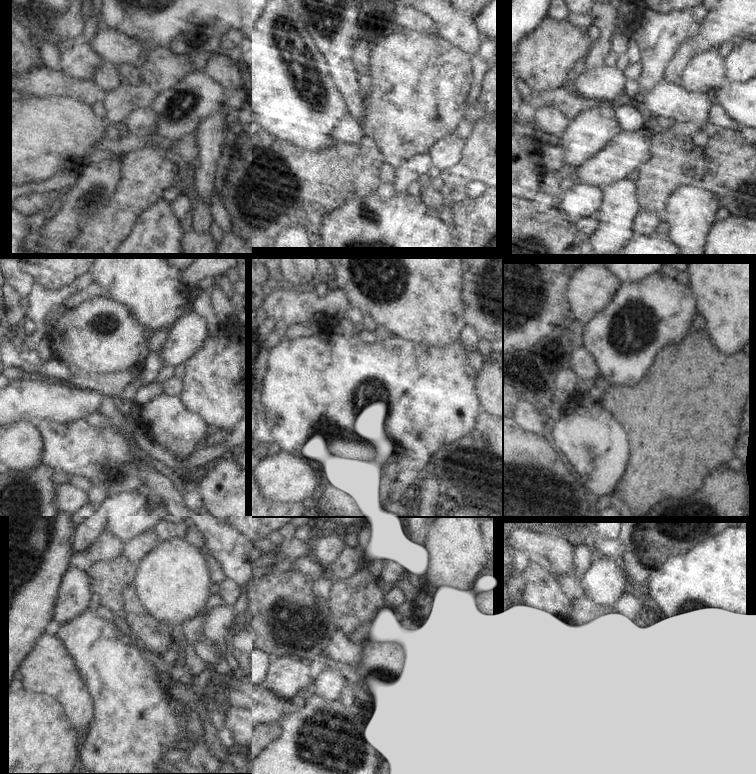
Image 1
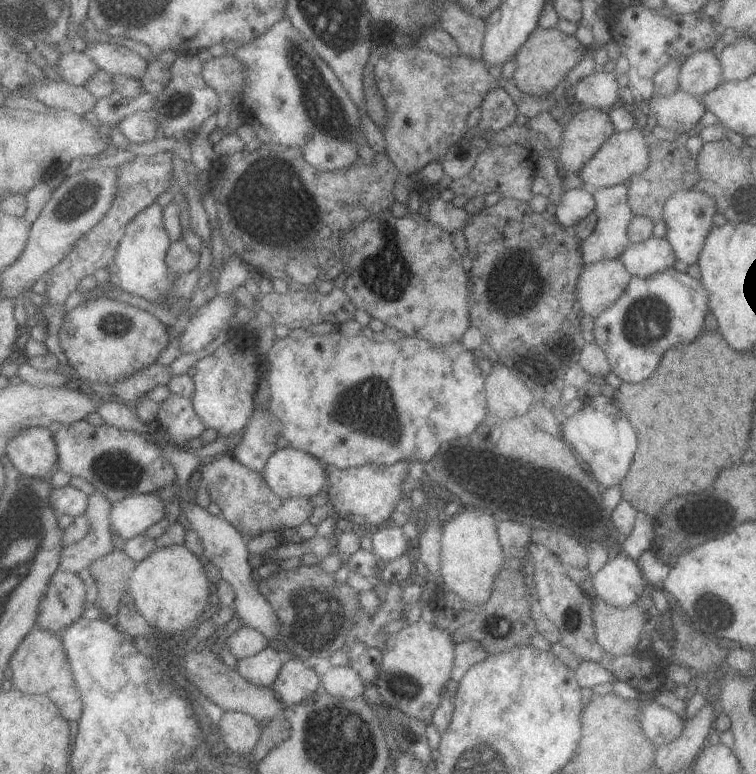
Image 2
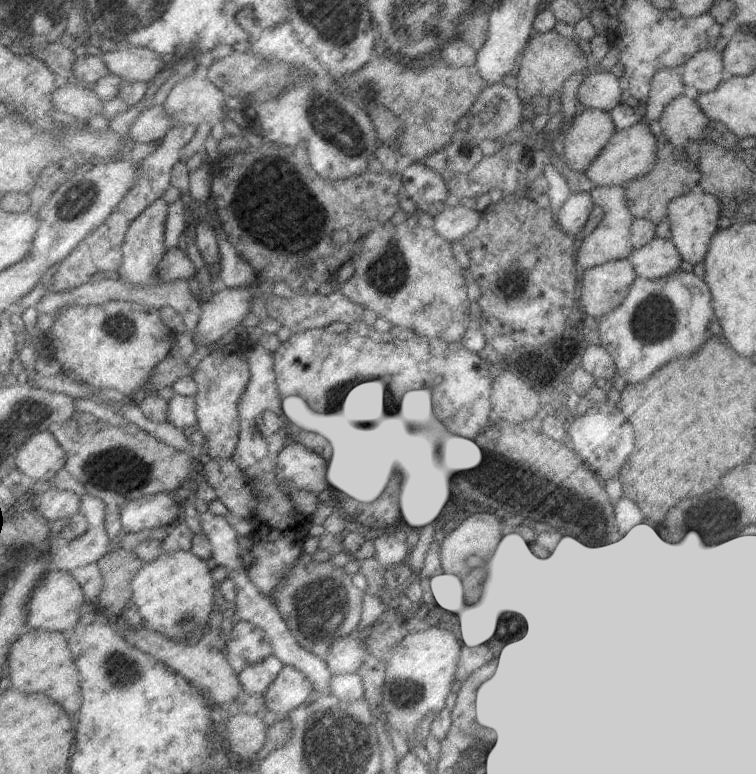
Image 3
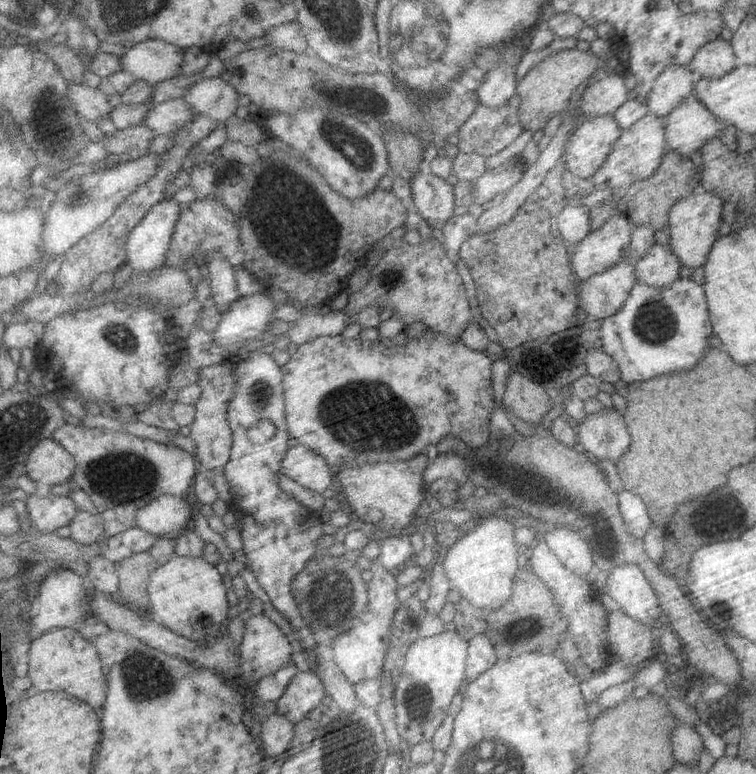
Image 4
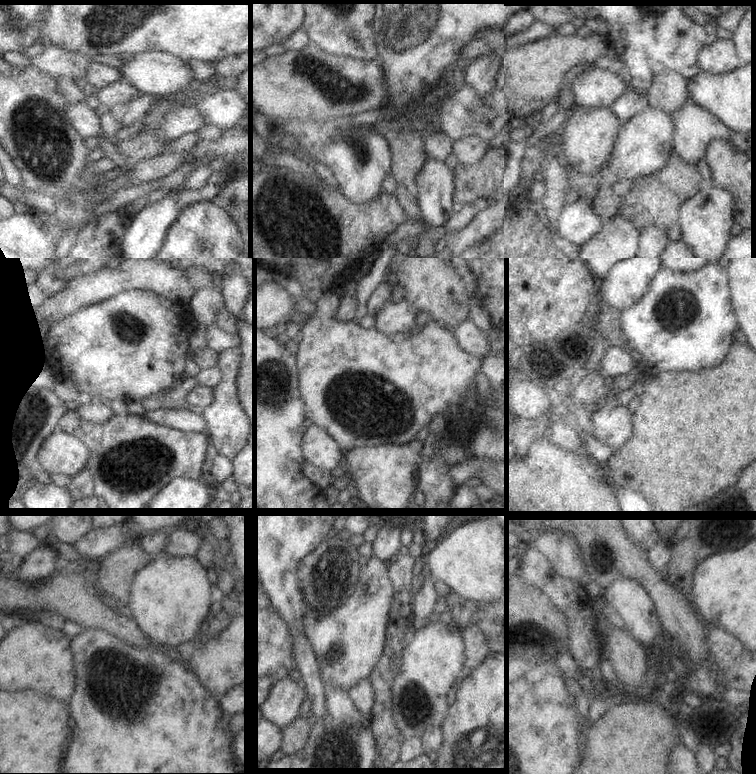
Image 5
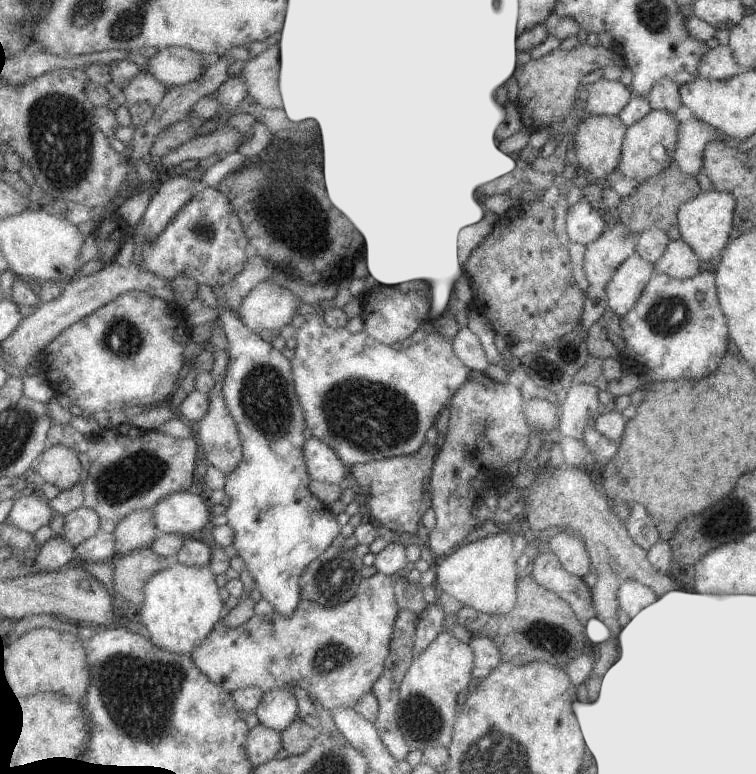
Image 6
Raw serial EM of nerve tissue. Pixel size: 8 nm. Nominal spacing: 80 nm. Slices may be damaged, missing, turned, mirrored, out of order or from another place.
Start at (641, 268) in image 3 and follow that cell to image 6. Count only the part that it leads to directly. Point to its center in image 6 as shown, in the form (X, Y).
(678, 261)

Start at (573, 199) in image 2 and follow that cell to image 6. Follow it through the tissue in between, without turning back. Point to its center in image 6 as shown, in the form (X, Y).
(584, 224)

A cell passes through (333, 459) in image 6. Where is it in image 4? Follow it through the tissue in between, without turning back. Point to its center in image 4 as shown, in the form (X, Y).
(305, 466)

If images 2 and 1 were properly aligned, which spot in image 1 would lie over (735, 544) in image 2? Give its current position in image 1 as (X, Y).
(724, 550)

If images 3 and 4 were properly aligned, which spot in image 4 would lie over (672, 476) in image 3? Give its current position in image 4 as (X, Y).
(672, 475)

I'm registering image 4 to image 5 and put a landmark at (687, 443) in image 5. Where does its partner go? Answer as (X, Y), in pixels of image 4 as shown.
(677, 449)

